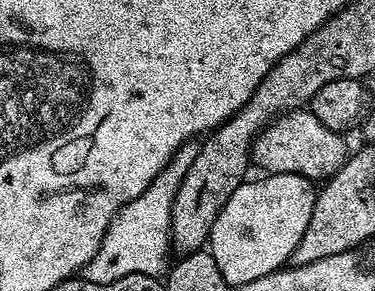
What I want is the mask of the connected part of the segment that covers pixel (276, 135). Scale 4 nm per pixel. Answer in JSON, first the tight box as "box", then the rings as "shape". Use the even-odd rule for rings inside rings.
{"box":[251,109,351,181],"shape":[[[308,109],[287,111],[277,116],[253,141],[251,159],[271,175],[301,175],[310,181],[328,181],[351,154],[345,144],[346,136],[340,131],[327,129],[319,117]]]}

